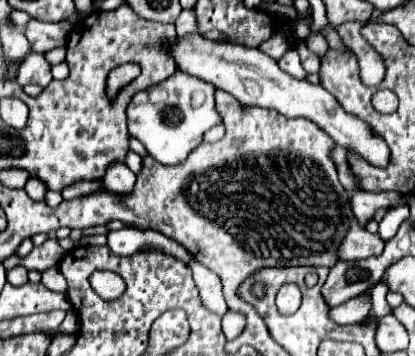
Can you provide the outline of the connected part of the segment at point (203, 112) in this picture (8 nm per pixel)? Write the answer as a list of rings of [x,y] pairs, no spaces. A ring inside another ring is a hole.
[[[177,70],[173,76],[154,86],[137,92],[127,106],[127,126],[129,134],[141,140],[149,156],[161,164],[179,164],[189,152],[201,144],[203,134],[221,122],[215,110],[215,86],[207,84],[195,76]]]

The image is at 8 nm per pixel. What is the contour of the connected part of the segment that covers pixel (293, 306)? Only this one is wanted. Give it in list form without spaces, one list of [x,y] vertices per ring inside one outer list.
[[[296,284],[283,285],[276,295],[278,310],[286,315],[295,313],[300,307],[302,294]]]

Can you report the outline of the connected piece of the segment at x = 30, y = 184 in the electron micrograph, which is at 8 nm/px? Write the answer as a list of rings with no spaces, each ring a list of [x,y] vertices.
[[[29,178],[27,184],[25,184],[25,192],[33,198],[35,201],[42,201],[47,192],[47,186],[39,180],[39,178]]]

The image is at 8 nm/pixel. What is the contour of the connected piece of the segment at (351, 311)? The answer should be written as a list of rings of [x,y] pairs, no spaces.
[[[371,292],[359,294],[355,300],[351,298],[349,302],[337,306],[331,310],[331,320],[339,322],[339,324],[353,324],[353,322],[361,322],[369,316],[367,310],[371,310]]]

